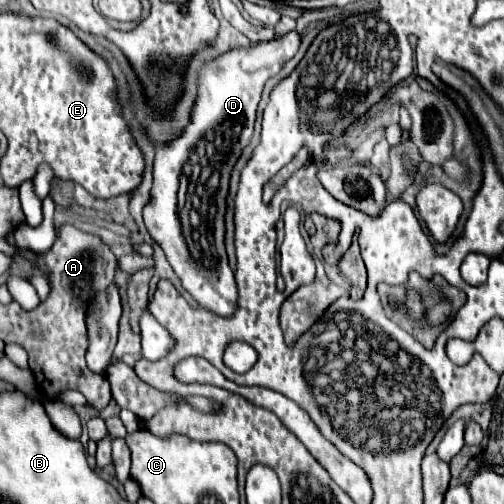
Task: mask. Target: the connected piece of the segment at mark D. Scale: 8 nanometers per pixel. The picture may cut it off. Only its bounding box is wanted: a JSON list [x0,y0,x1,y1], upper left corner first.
[143,30,301,316]

